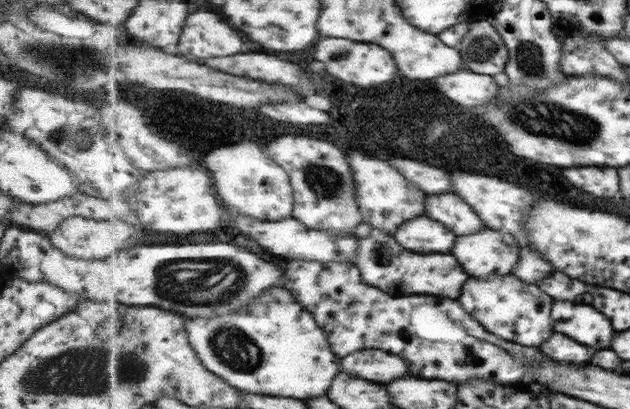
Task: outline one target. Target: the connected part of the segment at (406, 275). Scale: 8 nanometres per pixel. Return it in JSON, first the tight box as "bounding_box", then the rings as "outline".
{"bounding_box":[355,228,470,300],"outline":[[[374,228],[371,235],[359,238],[355,266],[360,268],[363,281],[380,290],[388,290],[394,296],[406,294],[430,294],[430,296],[448,296],[458,300],[462,296],[462,288],[470,278],[462,265],[452,253],[448,254],[416,254],[406,250],[397,238],[381,228]]]}

